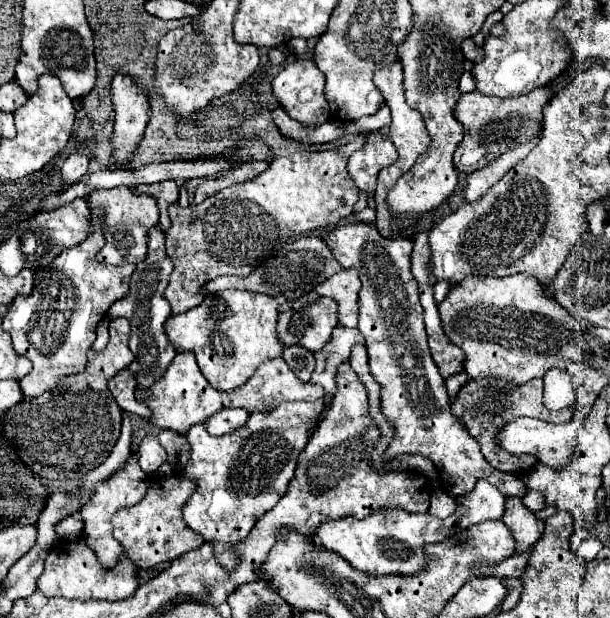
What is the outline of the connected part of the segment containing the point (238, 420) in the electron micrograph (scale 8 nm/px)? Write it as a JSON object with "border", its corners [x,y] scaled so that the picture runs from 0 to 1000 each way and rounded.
{"border":[[[367,662],[338,680],[336,689],[344,704],[370,704],[393,691],[400,691],[407,681],[407,665],[400,662]]]}

